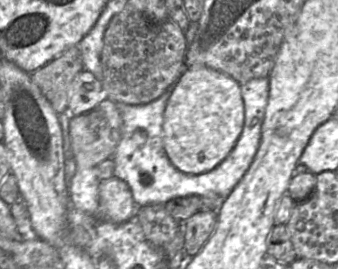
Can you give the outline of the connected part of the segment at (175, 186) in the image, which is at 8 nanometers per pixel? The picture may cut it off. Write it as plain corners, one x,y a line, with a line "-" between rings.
269,77
254,78
241,85
244,103
243,130
229,155
213,170
202,174
186,174
169,160
163,144
165,108
171,88
157,99
139,105
115,102
123,119
121,139
112,156
114,176
125,181
138,207
165,204
173,198
191,195
227,197
250,168
260,146
262,124
269,97

